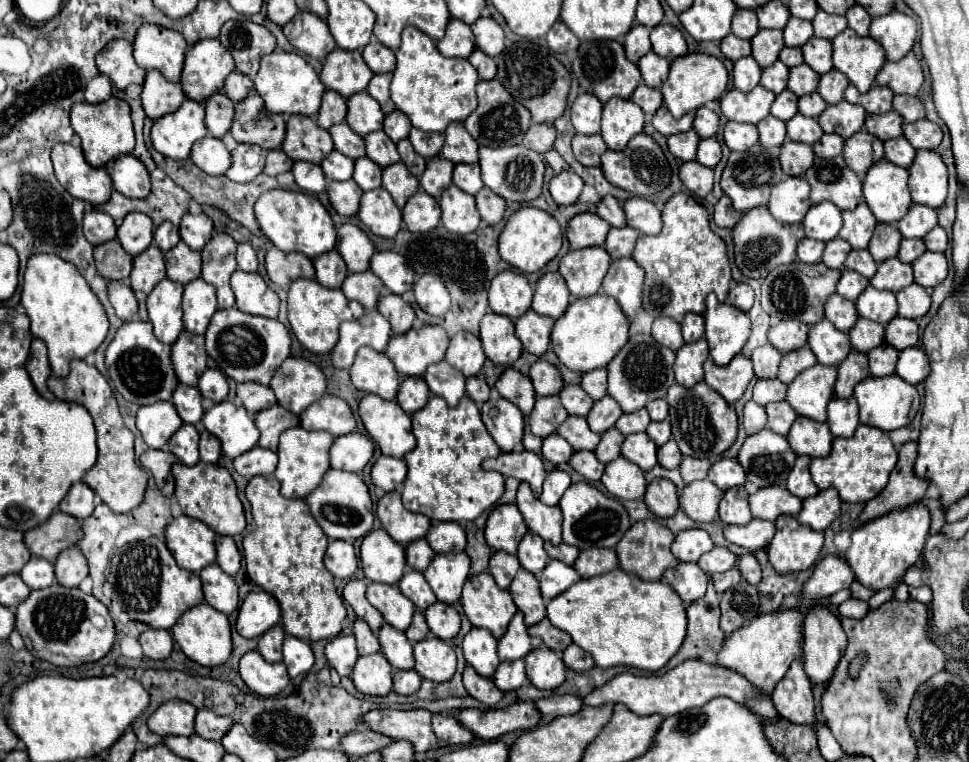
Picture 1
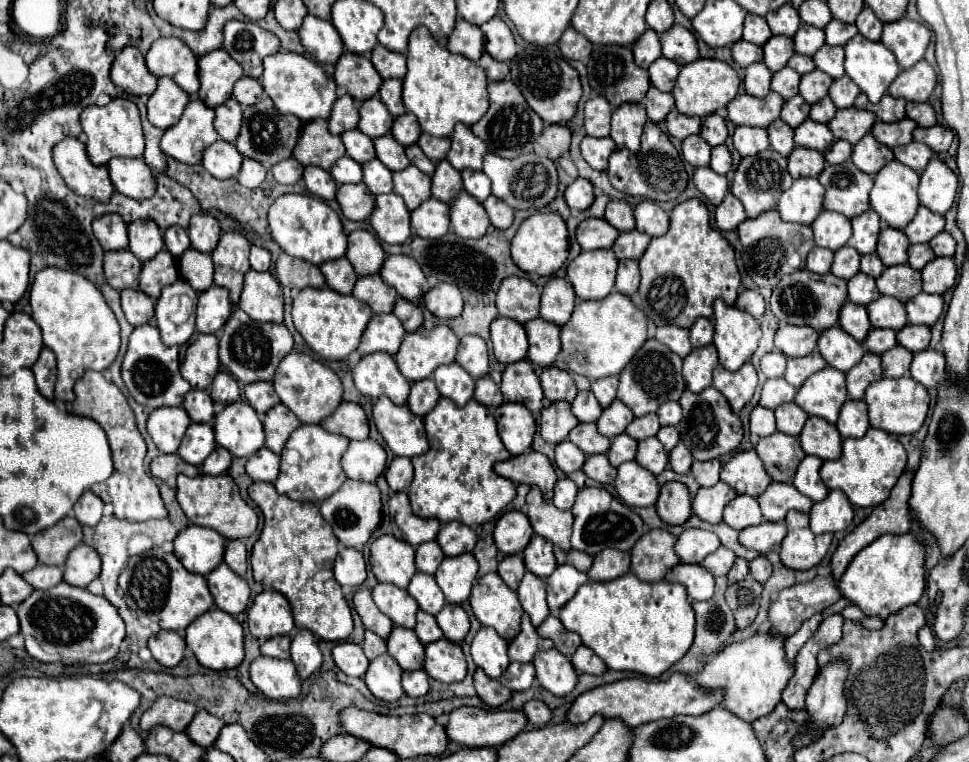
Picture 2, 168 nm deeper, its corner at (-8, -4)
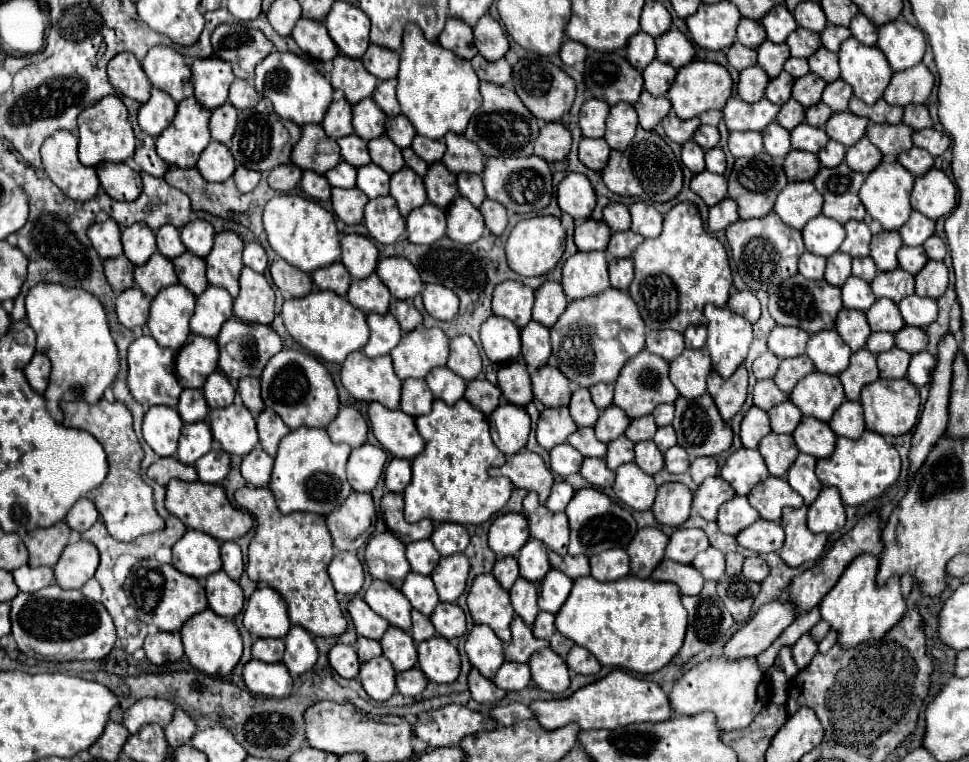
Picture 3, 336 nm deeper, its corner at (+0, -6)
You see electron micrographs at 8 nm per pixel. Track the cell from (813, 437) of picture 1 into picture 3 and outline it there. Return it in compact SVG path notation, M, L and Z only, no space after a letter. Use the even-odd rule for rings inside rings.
M802 417L800 425L792 433L792 437L796 441L796 447L802 453L814 455L818 459L832 455L832 451L836 447L834 431L828 427L828 423L816 419L816 417Z

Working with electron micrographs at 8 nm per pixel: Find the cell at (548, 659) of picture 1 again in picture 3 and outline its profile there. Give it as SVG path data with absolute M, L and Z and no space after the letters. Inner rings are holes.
M550 647L532 655L530 669L534 683L548 693L564 693L570 687L570 673L566 661Z

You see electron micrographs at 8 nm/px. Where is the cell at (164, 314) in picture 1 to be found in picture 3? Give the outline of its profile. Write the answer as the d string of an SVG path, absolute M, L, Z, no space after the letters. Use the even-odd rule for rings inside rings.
M180 283L164 287L150 307L148 329L152 337L172 351L184 347L190 335L190 317L194 315L196 297Z

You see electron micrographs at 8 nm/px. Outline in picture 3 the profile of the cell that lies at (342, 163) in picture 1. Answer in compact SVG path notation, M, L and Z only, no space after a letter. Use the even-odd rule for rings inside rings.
M340 161L334 169L326 173L326 179L332 187L354 187L356 185L356 167L346 161Z

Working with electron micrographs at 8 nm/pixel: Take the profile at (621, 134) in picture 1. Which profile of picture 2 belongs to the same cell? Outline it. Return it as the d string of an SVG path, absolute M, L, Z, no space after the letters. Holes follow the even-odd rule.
M624 103L612 113L612 133L616 147L636 151L640 149L640 135L646 123L646 109L640 103Z

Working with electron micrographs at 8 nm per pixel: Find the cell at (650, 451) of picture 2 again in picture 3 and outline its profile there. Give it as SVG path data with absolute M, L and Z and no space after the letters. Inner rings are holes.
M640 441L636 443L636 461L642 471L648 475L656 475L664 467L664 455L656 447L654 441Z

